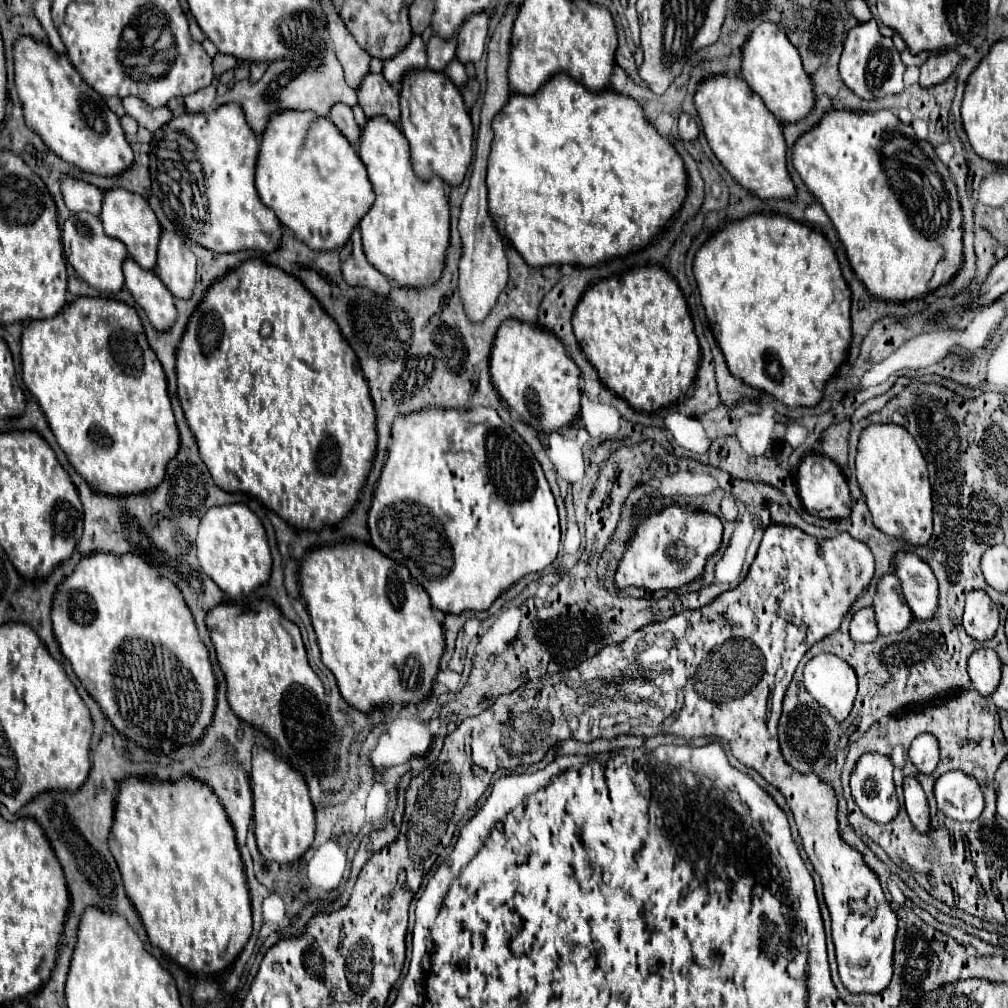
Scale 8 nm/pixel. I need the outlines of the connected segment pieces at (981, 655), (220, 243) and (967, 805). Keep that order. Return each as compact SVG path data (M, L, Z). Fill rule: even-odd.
M978 648L968 658L968 674L982 696L990 696L1000 684L1000 660L992 648Z
M218 106L210 112L184 112L154 132L150 142L152 192L160 198L164 214L192 242L214 252L262 250L274 252L280 246L280 222L276 214L258 198L254 188L254 164L258 140L238 106Z
M946 772L934 784L938 810L952 820L972 822L984 808L980 786L962 772Z

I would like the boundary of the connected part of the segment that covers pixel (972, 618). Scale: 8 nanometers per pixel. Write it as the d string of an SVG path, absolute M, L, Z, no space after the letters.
M972 590L966 596L964 628L978 642L992 640L998 628L998 608L984 590Z

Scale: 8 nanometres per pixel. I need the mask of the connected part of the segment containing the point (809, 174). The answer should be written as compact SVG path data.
M830 110L830 112L826 112L822 116L822 120L814 128L810 128L806 134L802 134L802 138L798 138L798 142L794 144L792 164L794 164L796 172L800 174L800 178L804 180L804 184L808 186L808 190L824 206L826 214L830 216L838 236L846 248L848 262L850 262L854 274L858 276L858 280L866 286L866 290L872 296L878 296L882 300L900 300L900 302L912 300L912 298L924 296L926 292L932 292L938 286L950 282L956 276L956 272L960 270L960 266L962 266L962 212L960 212L960 202L958 202L956 186L950 178L950 172L934 154L932 144L926 140L920 140L916 136L912 124L900 122L890 110L880 110L880 116L870 114L870 112L862 112L858 116L858 112L854 112L854 110Z

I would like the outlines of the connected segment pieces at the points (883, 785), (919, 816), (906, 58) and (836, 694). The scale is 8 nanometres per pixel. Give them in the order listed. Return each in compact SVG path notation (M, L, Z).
M862 754L850 774L850 790L858 808L874 822L886 824L898 814L892 782L894 764L882 754Z
M906 776L902 788L904 788L906 812L912 820L912 824L916 826L916 830L920 830L924 834L928 830L928 802L926 802L922 784L914 776Z
M904 50L902 52L902 62L906 64L906 66L920 66L920 64L924 64L926 60L928 60L928 52L920 52L920 54L912 54L910 50Z
M818 654L804 668L804 686L836 720L844 720L856 698L854 670L834 654Z

